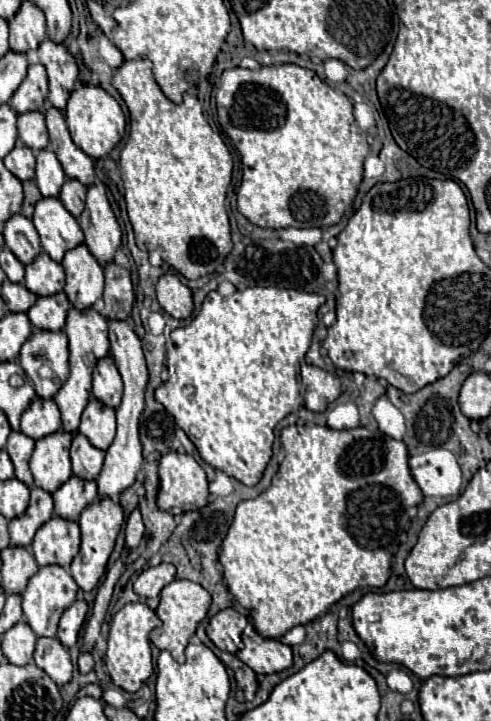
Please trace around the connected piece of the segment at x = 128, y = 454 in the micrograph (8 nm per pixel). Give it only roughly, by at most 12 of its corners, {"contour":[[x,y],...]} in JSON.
{"contour":[[128,320],[108,322],[124,394],[96,478],[118,498],[142,466],[138,424],[148,370]]}

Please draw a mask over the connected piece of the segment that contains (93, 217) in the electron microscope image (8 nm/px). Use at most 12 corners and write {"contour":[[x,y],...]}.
{"contour":[[92,182],[80,226],[100,264],[114,260],[120,226],[102,182]]}

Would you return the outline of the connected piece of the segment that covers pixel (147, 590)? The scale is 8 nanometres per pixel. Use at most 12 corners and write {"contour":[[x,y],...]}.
{"contour":[[172,564],[142,570],[134,592],[158,598],[160,590],[174,580]]}

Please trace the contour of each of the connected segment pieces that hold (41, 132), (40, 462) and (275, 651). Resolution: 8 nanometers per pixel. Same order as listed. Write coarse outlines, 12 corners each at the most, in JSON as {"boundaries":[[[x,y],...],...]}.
{"boundaries":[[[44,114],[18,116],[18,136],[32,150],[46,148]],[[64,428],[40,438],[30,458],[34,484],[54,492],[72,476]],[[244,638],[236,656],[256,674],[292,666],[292,648]]]}

